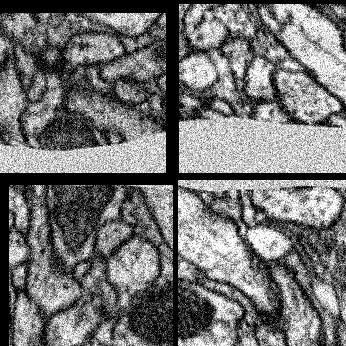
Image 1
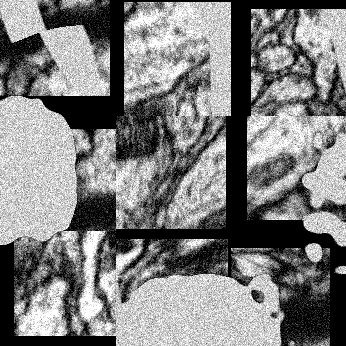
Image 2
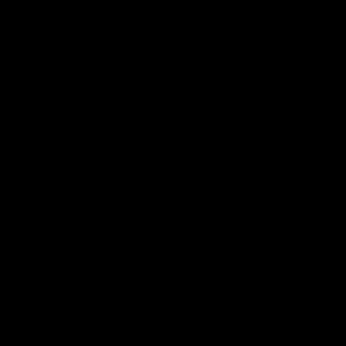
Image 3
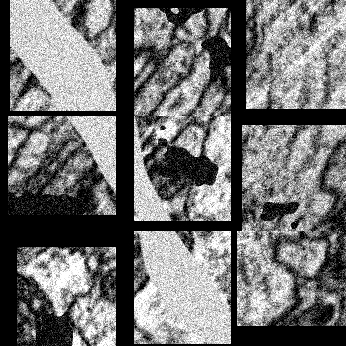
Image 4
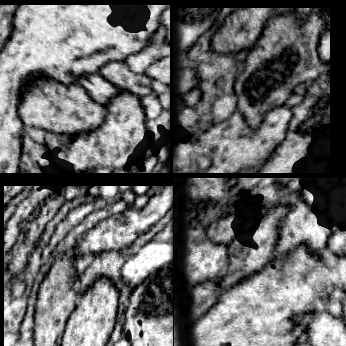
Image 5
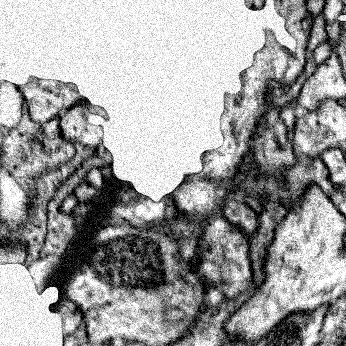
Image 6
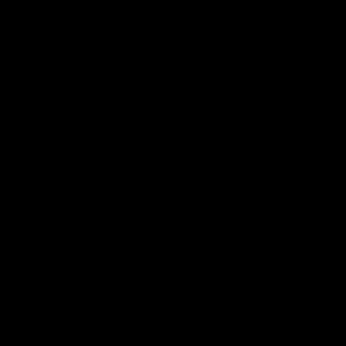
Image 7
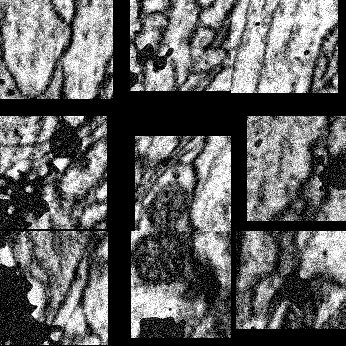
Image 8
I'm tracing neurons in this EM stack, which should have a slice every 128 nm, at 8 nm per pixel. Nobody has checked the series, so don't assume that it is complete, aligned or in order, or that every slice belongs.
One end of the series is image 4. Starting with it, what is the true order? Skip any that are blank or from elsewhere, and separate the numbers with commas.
4, 8, 6, 2, 5, 1

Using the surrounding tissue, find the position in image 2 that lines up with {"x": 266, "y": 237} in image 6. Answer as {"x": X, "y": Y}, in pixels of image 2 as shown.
{"x": 27, "y": 84}

